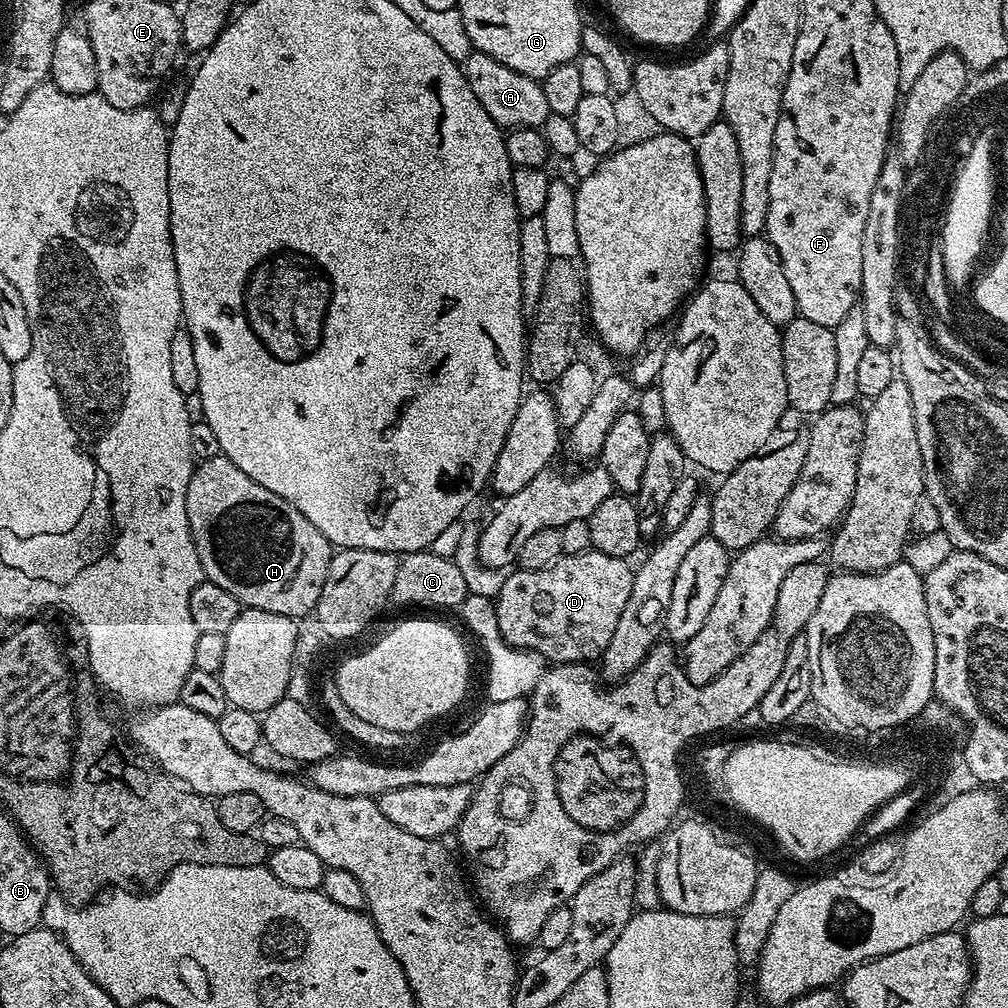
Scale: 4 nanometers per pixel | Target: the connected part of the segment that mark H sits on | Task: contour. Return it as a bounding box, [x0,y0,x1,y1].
[186,454,333,618]

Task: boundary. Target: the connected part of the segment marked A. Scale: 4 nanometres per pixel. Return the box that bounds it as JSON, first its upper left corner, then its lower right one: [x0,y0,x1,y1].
[462,51,549,130]

